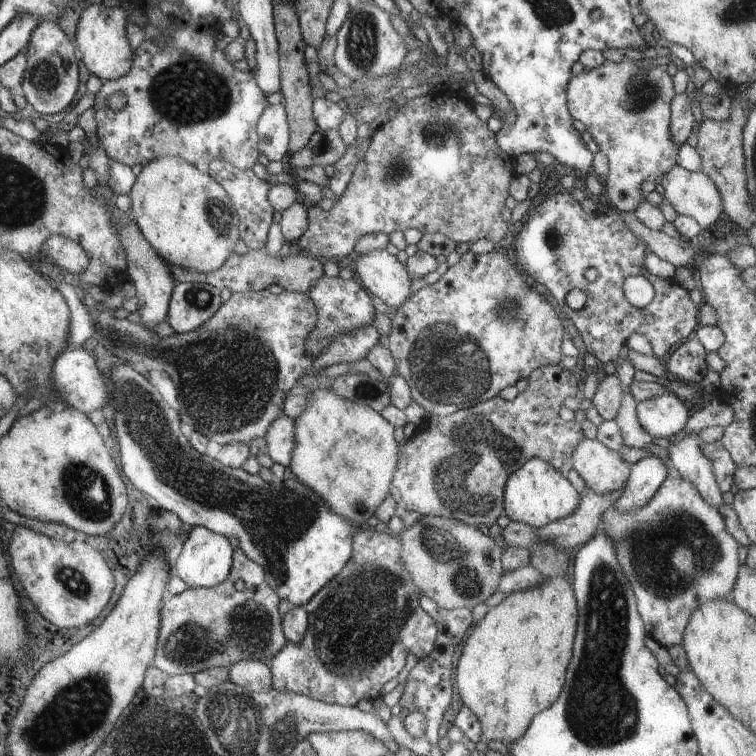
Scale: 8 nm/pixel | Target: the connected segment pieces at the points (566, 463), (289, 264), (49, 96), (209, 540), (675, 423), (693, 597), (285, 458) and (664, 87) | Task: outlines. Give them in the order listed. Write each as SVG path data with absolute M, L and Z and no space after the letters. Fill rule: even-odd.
M550 365L537 368L528 377L528 387L519 392L512 401L494 397L473 407L458 410L446 417L428 416L416 426L415 433L404 439L398 454L398 468L394 472L389 495L398 503L399 512L417 512L454 519L464 524L486 524L491 527L506 516L506 484L510 475L520 470L531 458L540 458L553 465L558 472L574 472L574 448L586 438L581 423L566 420L562 408L566 400L581 389L581 382L563 366Z
M250 249L244 255L233 253L218 270L208 274L190 272L172 265L170 265L170 270L174 274L174 280L177 280L178 283L204 283L216 288L228 288L232 293L258 292L268 289L270 284L279 284L283 290L288 292L308 294L310 288L316 284L316 280L325 275L323 263L319 258L310 258L296 249L290 252L286 258L280 258L277 254L270 256L266 249Z
M42 20L32 31L28 41L26 68L22 81L24 98L40 114L56 114L74 102L78 80L78 60L74 56L72 40L56 26L54 20Z
M192 527L185 536L180 555L177 558L177 575L194 588L208 588L217 586L229 578L233 566L233 554L236 550L228 541L228 537L221 533L212 532L202 527Z
M674 393L637 402L637 415L644 430L653 438L668 439L684 432L693 409Z
M668 475L652 500L630 514L608 508L602 515L602 530L617 549L622 572L637 593L638 608L645 621L650 638L656 646L676 646L684 643L686 626L694 610L698 610L708 600L730 600L730 594L738 578L738 541L734 540L725 525L725 520L716 506L708 504L698 488L680 478Z
M282 414L270 424L266 436L263 436L266 440L268 456L274 463L282 464L287 470L294 456L294 432L296 431L297 422Z
M624 57L621 62L604 62L602 66L582 72L570 78L568 93L568 107L570 114L584 124L586 130L592 135L598 148L608 157L609 173L604 184L604 199L617 212L633 213L645 199L642 192L642 182L647 177L659 181L664 174L668 174L677 166L677 156L680 150L674 144L672 132L672 99L674 86L672 78L659 66L646 66L640 68L639 60L630 60Z

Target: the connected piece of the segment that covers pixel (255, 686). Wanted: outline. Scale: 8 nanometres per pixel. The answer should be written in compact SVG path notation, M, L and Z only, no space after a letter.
M240 660L228 668L228 678L250 692L273 689L273 673L269 665L257 660Z

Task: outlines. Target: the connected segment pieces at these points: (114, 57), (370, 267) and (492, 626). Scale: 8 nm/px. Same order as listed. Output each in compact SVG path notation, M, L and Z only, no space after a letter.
M129 1L111 8L103 4L93 4L88 5L82 12L74 40L77 40L82 62L91 74L98 76L101 81L118 80L129 74L130 60L133 58L132 50L126 42L126 16L135 7L142 5L140 1Z
M374 250L368 254L355 254L350 268L356 279L370 294L380 301L382 307L398 310L412 295L412 279L404 263L390 252Z
M570 575L545 576L544 582L524 592L511 593L482 618L474 632L466 637L459 656L456 676L463 706L470 708L482 725L481 736L487 742L512 744L529 730L533 718L559 699L566 682L566 670L572 658L572 646L578 626L577 595Z

